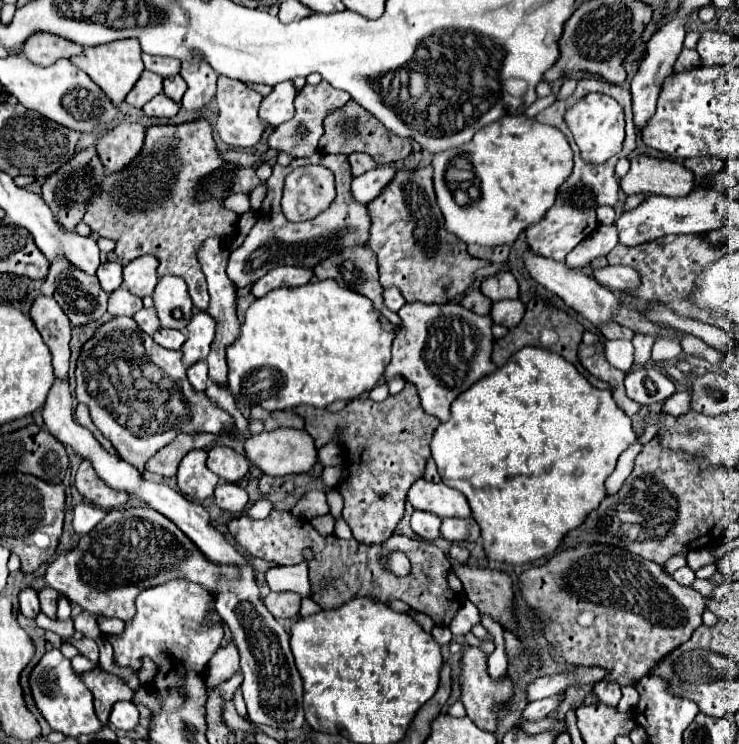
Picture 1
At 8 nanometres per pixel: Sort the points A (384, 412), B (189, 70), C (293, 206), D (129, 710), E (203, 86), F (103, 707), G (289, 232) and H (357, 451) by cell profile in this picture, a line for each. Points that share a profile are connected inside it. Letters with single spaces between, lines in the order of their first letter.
A H
B E
C
D
F
G

